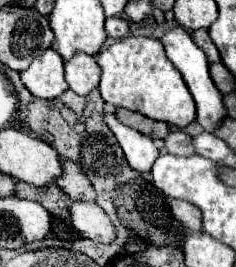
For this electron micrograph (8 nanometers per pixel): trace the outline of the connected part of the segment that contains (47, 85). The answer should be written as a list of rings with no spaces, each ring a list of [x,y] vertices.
[[[53,48],[37,56],[37,60],[21,72],[21,80],[35,98],[43,100],[53,100],[69,88],[63,76],[63,58]]]

